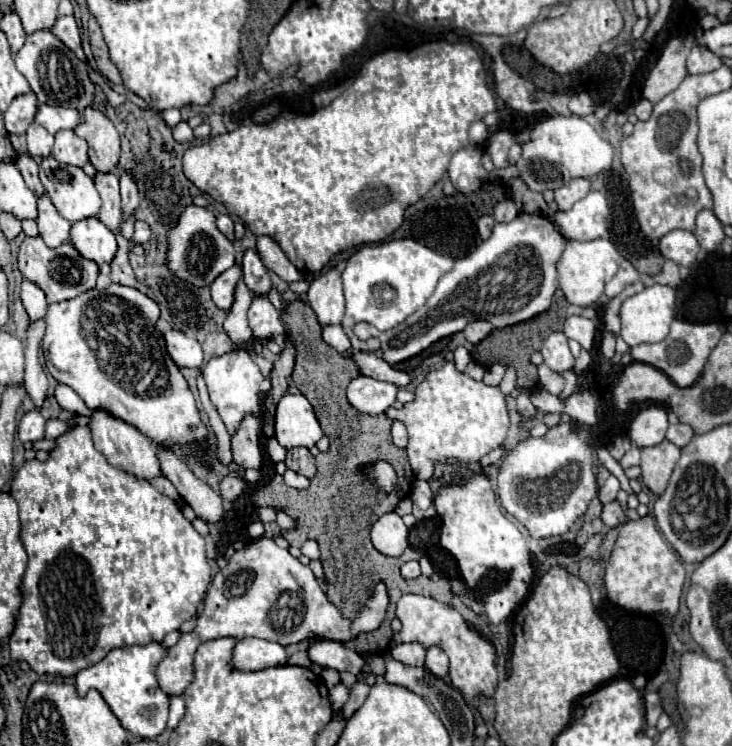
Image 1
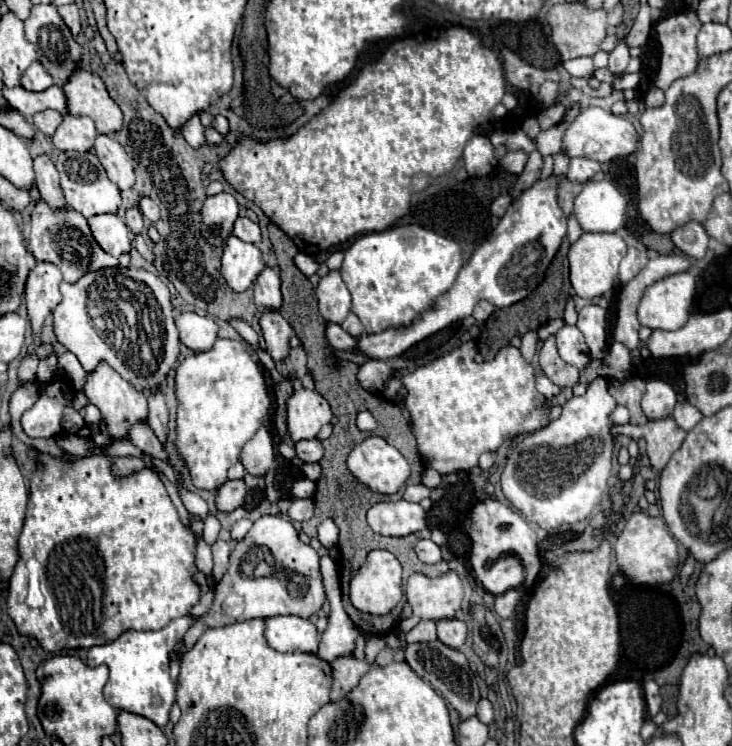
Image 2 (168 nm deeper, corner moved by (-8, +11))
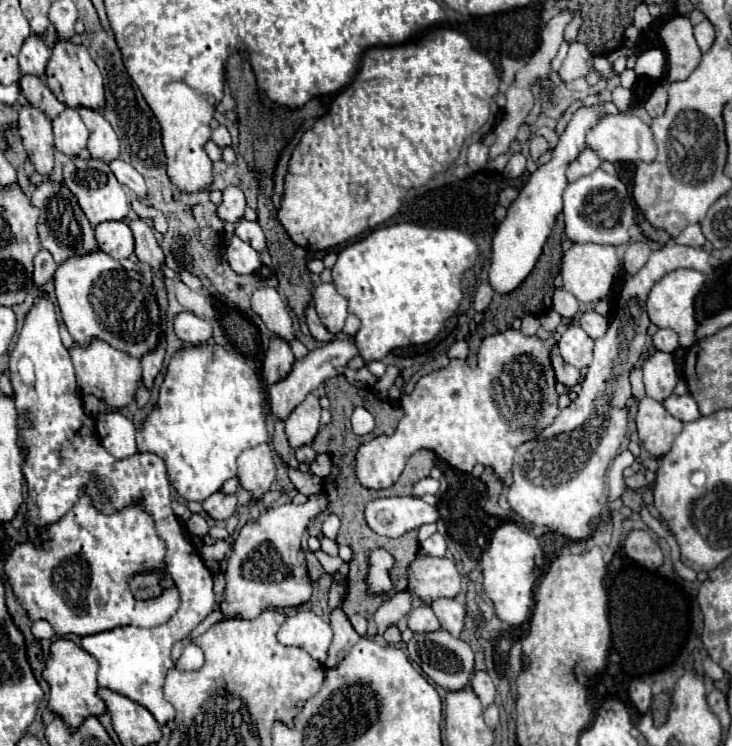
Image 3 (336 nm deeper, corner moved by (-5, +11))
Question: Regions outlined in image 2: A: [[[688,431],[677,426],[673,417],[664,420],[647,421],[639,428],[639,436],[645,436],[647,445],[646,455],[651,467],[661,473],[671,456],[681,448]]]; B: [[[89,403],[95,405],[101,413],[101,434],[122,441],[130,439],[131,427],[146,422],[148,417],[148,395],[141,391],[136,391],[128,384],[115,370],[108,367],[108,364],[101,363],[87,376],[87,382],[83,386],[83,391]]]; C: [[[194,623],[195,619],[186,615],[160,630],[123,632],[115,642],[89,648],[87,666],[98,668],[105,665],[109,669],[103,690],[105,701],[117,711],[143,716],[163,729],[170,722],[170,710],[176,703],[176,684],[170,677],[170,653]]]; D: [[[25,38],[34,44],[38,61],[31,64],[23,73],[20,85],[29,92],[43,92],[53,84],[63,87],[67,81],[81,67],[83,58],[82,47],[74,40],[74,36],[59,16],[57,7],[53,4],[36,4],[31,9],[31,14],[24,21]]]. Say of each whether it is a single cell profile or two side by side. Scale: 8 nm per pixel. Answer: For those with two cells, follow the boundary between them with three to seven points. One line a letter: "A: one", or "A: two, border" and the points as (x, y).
A: one
B: one
C: one
D: two, border (37, 61), (46, 72), (54, 83)

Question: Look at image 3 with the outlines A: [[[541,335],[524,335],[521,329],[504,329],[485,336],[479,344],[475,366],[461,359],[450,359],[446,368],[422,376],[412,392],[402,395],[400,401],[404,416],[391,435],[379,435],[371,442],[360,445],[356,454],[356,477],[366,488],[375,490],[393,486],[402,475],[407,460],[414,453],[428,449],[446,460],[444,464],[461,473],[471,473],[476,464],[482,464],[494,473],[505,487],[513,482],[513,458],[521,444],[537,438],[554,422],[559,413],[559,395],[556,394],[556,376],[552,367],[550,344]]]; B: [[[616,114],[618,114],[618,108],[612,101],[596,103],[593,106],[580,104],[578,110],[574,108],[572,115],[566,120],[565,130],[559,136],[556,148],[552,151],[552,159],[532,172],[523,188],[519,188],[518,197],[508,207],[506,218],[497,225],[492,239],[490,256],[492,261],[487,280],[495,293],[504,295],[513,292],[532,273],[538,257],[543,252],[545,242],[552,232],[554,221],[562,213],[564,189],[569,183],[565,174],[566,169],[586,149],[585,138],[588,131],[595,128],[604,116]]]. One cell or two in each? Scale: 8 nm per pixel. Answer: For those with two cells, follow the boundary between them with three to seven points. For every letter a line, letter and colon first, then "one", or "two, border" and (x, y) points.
A: one
B: one

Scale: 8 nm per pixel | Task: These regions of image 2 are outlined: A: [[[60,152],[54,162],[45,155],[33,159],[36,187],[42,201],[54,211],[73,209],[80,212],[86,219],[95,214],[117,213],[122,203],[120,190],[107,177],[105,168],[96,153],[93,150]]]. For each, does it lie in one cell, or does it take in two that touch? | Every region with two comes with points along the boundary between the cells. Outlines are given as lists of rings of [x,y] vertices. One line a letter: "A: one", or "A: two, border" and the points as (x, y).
A: two, border (54, 162), (53, 164), (58, 172), (60, 188), (68, 208)

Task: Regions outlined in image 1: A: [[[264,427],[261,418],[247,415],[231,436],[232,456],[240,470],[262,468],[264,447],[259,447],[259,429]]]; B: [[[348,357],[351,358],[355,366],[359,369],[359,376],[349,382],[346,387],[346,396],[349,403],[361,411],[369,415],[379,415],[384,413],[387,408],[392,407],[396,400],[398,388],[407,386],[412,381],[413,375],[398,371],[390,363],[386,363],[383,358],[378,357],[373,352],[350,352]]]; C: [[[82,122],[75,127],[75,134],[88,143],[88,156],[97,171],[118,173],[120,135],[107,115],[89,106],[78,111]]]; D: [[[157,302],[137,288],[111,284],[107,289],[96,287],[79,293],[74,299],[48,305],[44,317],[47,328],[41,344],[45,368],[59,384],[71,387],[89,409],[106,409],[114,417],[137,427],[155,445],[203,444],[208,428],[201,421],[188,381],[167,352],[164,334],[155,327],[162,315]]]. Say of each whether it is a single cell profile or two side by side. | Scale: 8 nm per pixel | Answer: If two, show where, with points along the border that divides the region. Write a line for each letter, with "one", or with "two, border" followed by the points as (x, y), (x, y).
A: one
B: two, border (359, 374), (391, 382), (397, 388)
C: one
D: one

